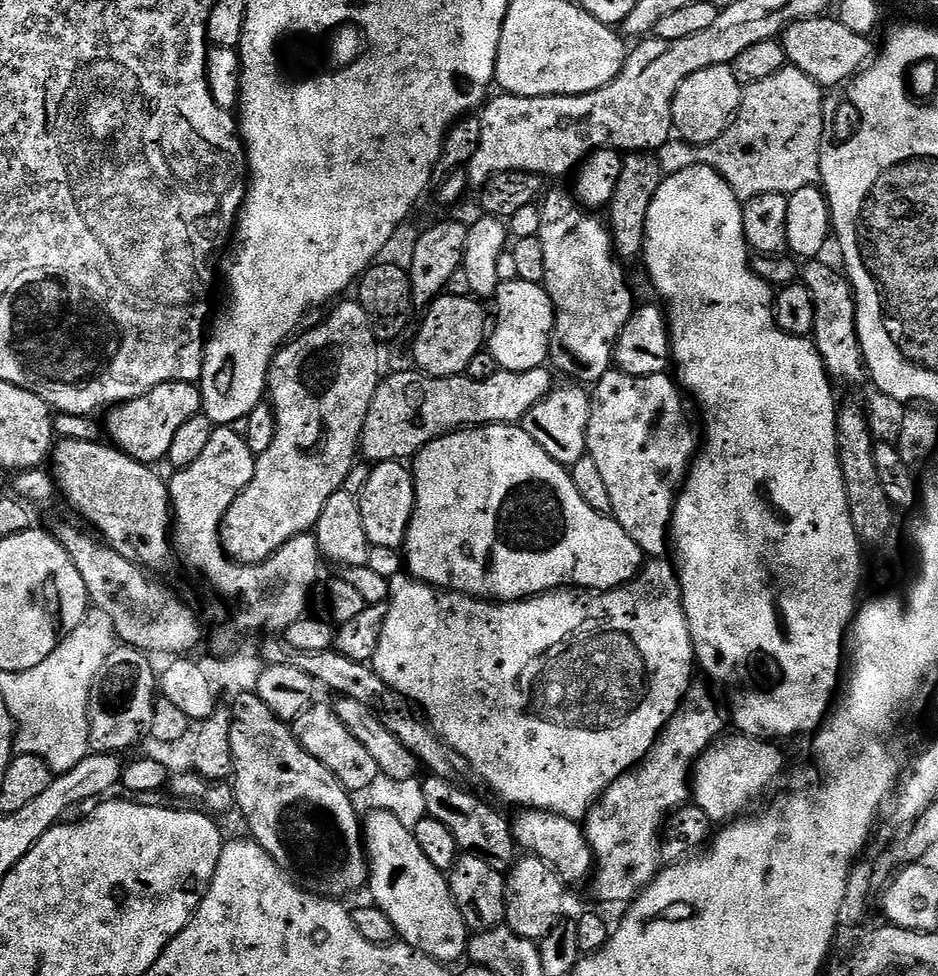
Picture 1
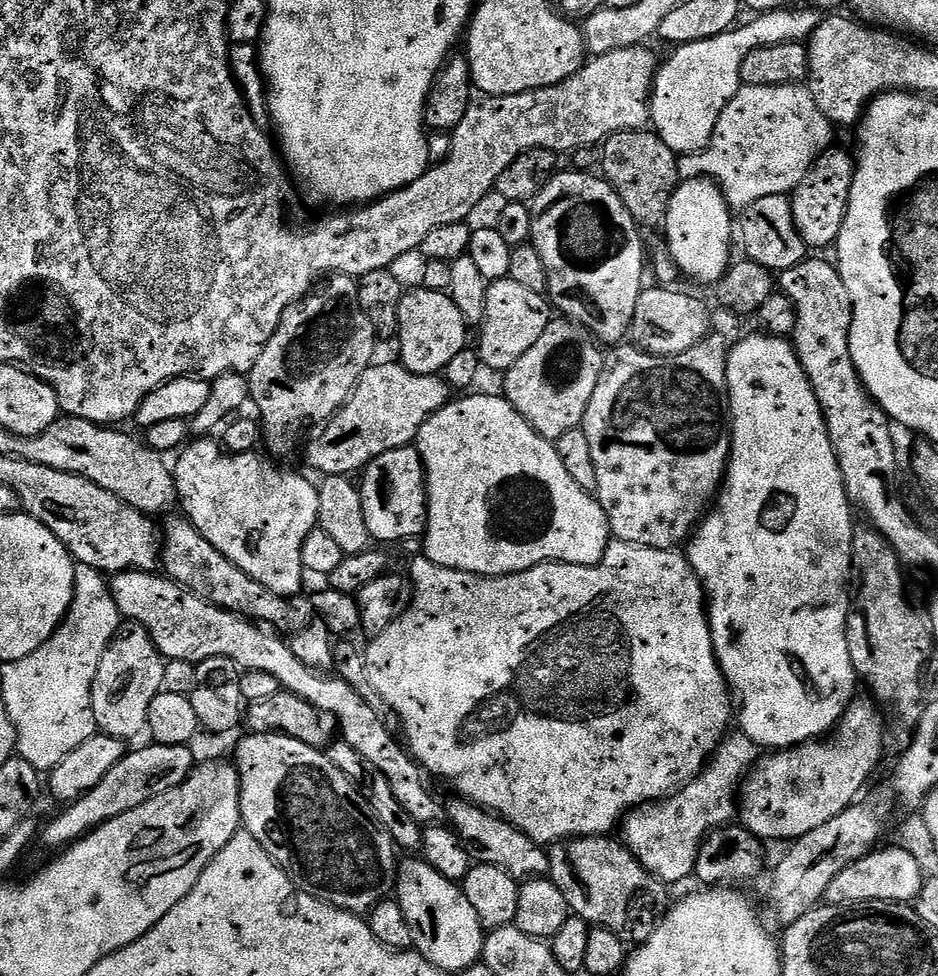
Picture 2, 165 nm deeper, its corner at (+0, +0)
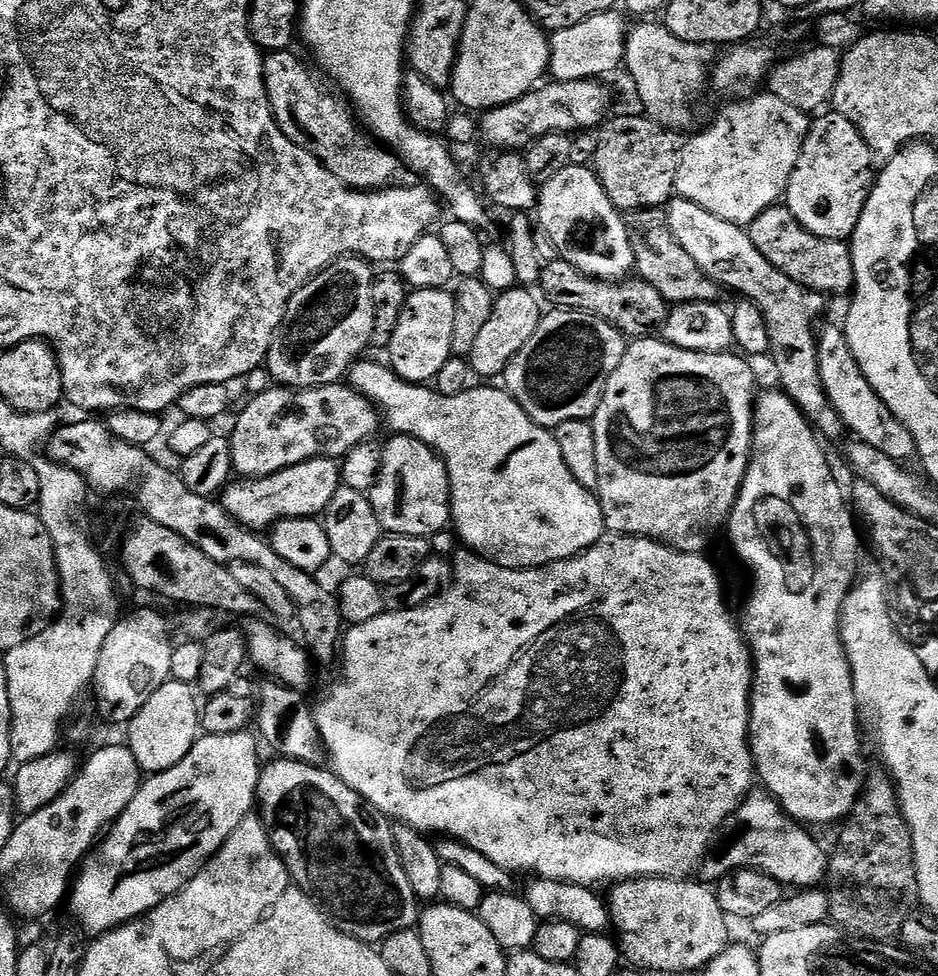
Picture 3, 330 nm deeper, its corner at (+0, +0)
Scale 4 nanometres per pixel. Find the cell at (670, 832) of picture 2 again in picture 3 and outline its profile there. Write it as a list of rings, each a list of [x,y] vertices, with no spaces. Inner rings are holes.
[[[768,791],[749,792],[734,813],[735,824],[736,833],[728,849],[721,856],[709,855],[700,865],[698,876],[703,883],[715,886],[731,872],[743,868],[758,870],[788,890],[815,889],[825,883],[830,872],[830,856],[826,848],[824,852],[823,846],[808,833],[811,831],[805,825],[787,816],[780,803]]]

